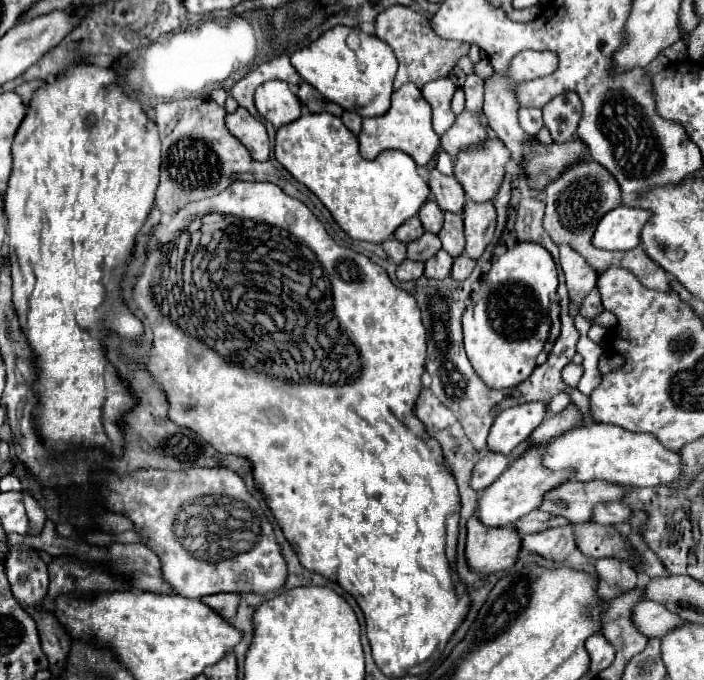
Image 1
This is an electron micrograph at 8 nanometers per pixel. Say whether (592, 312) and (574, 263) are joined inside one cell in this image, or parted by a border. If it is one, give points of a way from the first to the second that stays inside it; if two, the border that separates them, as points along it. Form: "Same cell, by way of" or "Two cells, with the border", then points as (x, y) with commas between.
Two cells, with the border (579, 313), (580, 304), (582, 303), (582, 300), (584, 300), (589, 291), (592, 291), (595, 287), (597, 287)

